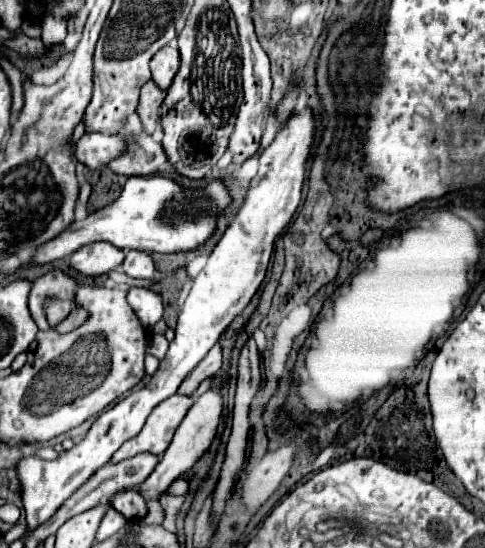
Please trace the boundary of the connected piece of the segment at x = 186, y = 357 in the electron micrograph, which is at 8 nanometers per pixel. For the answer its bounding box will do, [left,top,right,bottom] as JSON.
[17,106,315,530]

